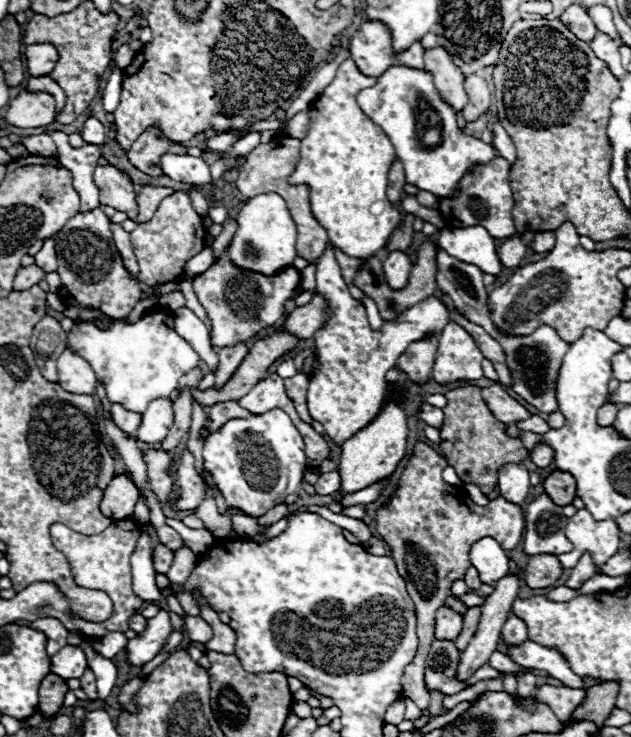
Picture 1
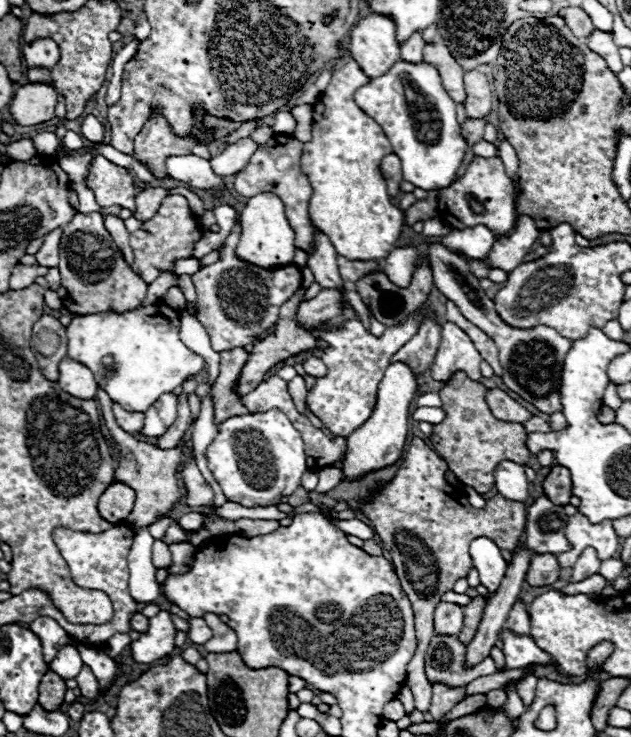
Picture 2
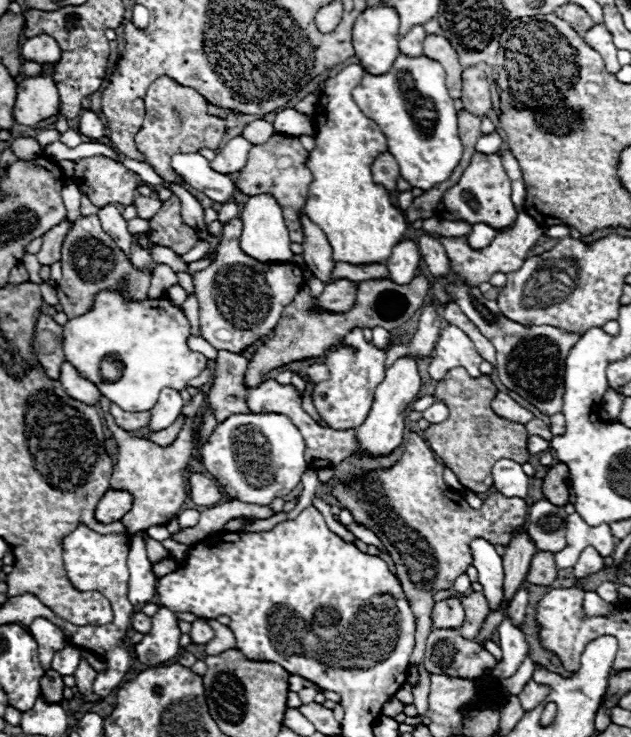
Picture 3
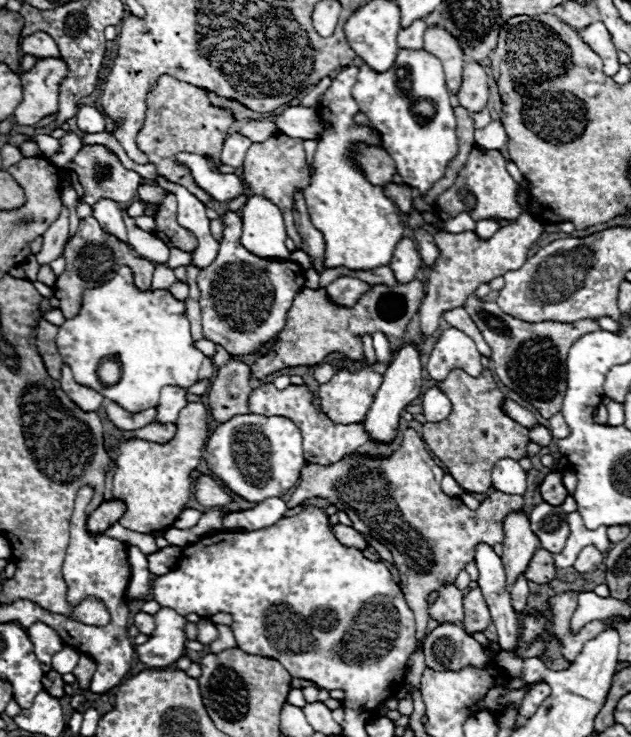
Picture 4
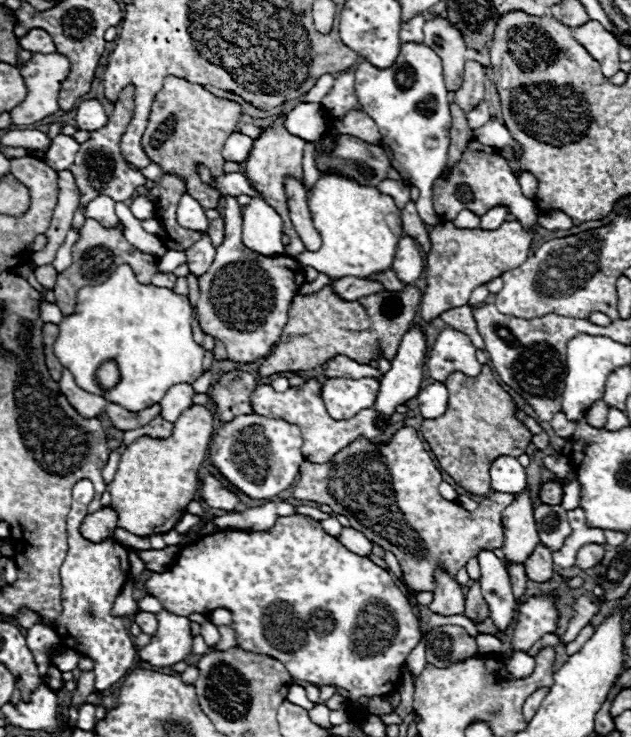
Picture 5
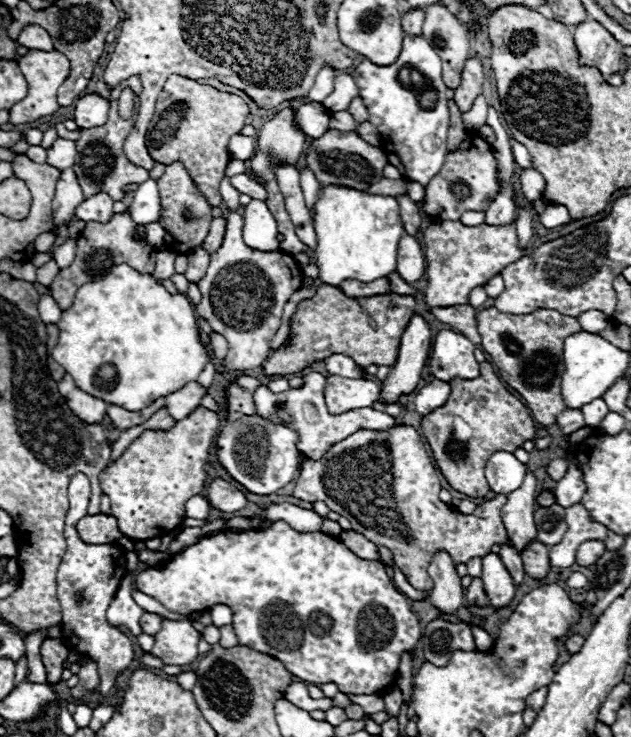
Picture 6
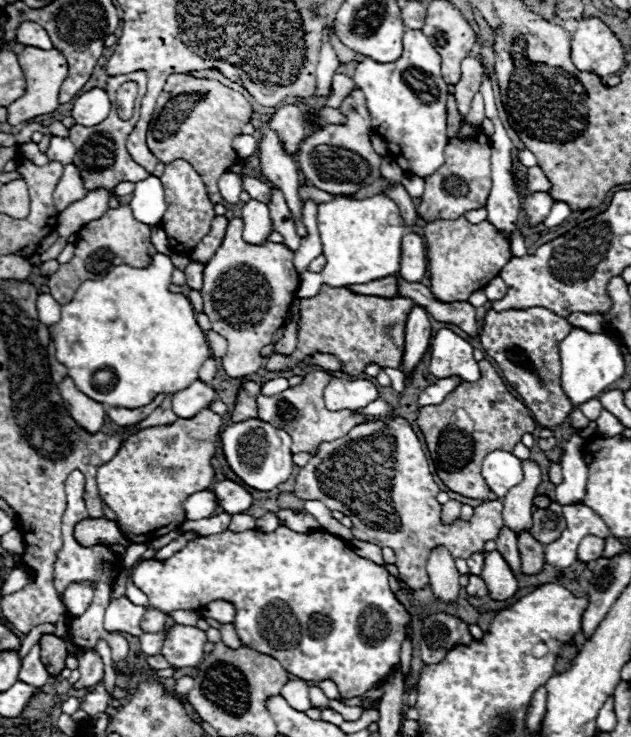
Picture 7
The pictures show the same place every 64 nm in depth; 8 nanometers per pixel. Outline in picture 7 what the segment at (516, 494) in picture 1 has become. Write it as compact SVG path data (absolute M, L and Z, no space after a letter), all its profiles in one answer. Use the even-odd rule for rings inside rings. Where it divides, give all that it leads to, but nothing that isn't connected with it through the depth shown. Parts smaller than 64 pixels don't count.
M494 450L484 458L482 476L484 476L486 484L490 486L490 490L498 498L504 498L506 492L510 488L514 488L514 484L522 482L522 478L524 478L522 462L510 452Z

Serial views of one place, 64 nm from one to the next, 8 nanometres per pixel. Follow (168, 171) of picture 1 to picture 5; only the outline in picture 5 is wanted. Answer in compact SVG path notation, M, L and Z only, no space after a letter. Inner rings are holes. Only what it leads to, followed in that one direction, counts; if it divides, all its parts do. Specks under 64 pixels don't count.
M200 166L200 168L198 168L198 176L200 176L200 180L202 180L204 184L214 186L214 188L220 192L220 196L240 196L240 194L248 194L248 196L252 196L252 198L254 198L254 196L260 196L260 194L252 188L252 184L248 182L248 178L246 178L244 174L240 174L240 172L222 174L222 176L214 178L208 168Z

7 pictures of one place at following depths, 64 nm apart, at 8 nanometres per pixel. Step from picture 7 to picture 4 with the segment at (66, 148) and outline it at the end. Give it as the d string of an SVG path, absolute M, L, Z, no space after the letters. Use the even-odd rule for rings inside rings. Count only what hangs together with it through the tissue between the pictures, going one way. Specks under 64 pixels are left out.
M68 132L66 136L62 136L60 140L60 146L62 146L62 152L58 156L52 156L48 158L56 168L64 168L66 164L70 164L74 160L74 154L82 148L82 140L74 134L74 132Z

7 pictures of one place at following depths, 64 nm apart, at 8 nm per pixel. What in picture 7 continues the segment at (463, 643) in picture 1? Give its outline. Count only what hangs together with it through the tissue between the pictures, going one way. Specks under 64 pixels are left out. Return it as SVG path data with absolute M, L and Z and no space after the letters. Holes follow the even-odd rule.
M470 576L470 582L466 586L466 592L470 596L486 596L488 594L488 588L484 584L484 580L480 576Z

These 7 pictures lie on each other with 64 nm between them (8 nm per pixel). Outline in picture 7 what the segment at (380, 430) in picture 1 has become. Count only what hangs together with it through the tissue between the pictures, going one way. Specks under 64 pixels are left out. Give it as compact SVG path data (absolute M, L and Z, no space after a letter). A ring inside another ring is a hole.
M416 306L408 320L406 320L406 336L404 336L404 360L400 370L404 372L406 380L412 378L412 372L416 370L418 362L422 360L422 356L428 350L430 344L430 320L428 314L422 306Z

